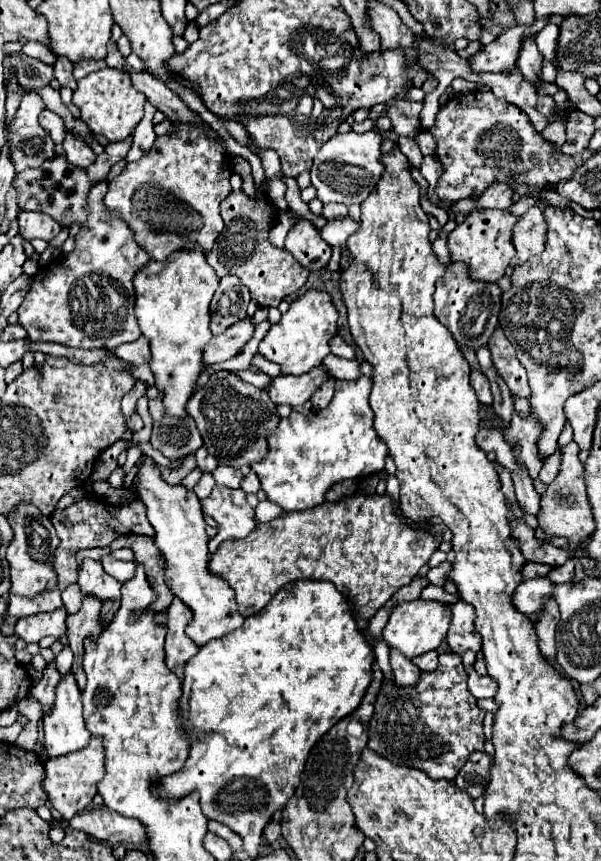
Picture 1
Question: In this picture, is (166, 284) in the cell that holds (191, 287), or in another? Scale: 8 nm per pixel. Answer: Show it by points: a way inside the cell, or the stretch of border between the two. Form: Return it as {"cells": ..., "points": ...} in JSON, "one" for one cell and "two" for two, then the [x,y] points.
{"cells":"one","points":[[178,288]]}

